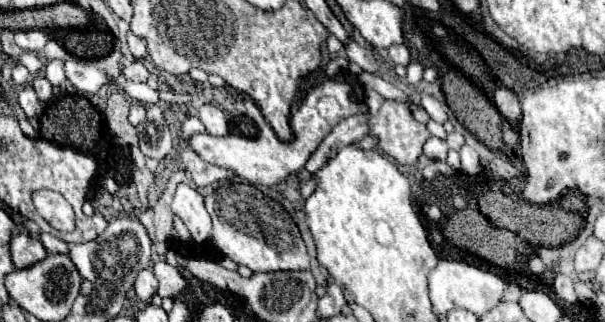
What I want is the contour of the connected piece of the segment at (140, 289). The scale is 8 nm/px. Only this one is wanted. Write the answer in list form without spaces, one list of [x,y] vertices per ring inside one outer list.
[[[150,268],[140,270],[136,276],[136,282],[134,282],[134,290],[136,290],[138,300],[144,304],[150,304],[152,296],[156,294],[156,288],[158,288],[158,280],[156,280],[154,272]]]

